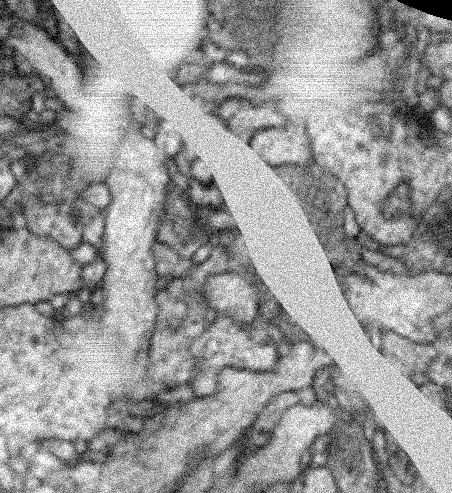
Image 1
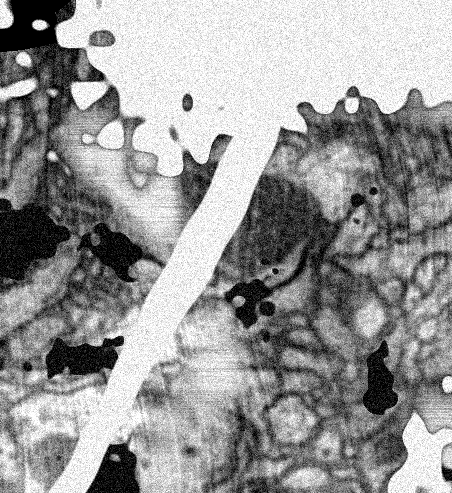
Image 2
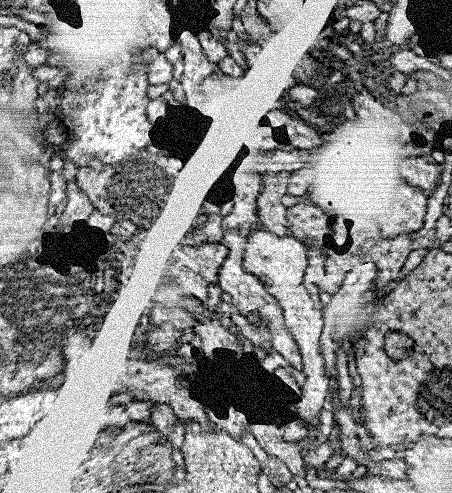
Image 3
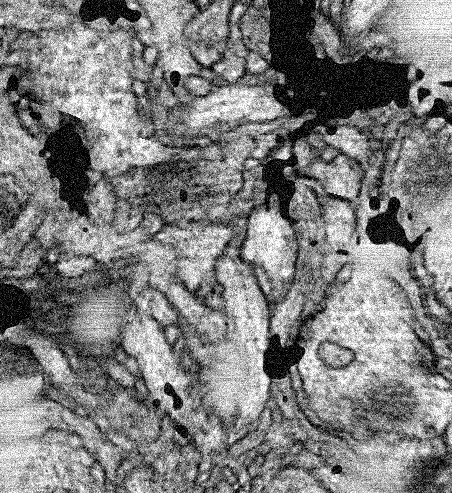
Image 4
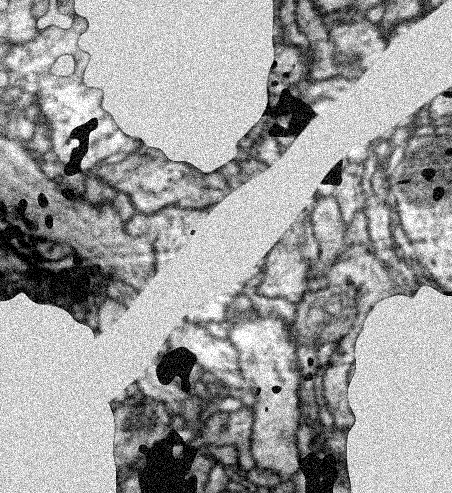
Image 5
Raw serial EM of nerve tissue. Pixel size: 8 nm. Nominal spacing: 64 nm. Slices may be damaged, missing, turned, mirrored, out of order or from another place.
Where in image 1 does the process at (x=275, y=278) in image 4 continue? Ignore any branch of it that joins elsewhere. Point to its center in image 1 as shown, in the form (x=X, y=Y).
(x=229, y=295)

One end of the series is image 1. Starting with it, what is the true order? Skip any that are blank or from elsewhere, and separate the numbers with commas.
1, 5, 4, 3, 2

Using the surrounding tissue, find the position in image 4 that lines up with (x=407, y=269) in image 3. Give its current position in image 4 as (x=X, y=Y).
(x=338, y=286)

